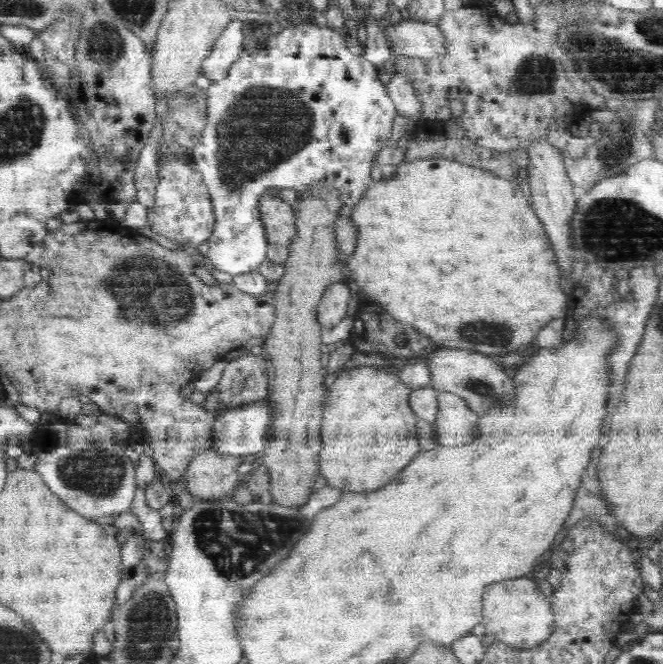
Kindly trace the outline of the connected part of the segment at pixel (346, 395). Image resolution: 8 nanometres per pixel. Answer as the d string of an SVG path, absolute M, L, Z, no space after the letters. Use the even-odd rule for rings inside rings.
M387 367L344 368L334 380L328 392L322 426L322 446L319 453L319 472L326 478L326 487L338 488L342 492L368 492L386 486L396 474L418 454L420 446L416 440L415 414L407 404L409 387L394 377L395 369Z

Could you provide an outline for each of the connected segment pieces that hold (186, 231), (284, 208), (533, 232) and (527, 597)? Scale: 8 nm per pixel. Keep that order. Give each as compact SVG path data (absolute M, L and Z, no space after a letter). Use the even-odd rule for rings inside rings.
M170 161L160 173L156 204L149 212L150 227L154 233L180 242L185 247L196 247L213 234L217 221L207 184L202 173L184 163Z
M262 192L258 198L258 220L262 221L266 239L288 245L295 236L295 216L292 205L278 197Z
M438 156L420 159L412 164L400 163L389 171L384 180L373 182L362 198L353 205L351 217L360 230L360 236L353 254L349 257L351 273L354 274L354 280L357 280L359 286L368 293L371 298L370 303L380 304L394 318L413 326L418 332L429 337L435 345L461 347L464 350L474 350L487 355L504 355L511 351L516 352L522 344L528 344L535 340L534 336L542 328L546 328L552 319L564 316L569 302L569 295L565 295L560 288L562 286L562 270L556 262L554 246L552 246L540 218L532 210L532 204L531 199L524 196L516 179L502 178L492 170L482 170L476 166L454 161L452 158L445 159ZM446 266L452 266L450 274L446 274ZM460 280L464 280L466 286L474 284L476 308L446 308L446 284L454 284L454 282L460 284Z
M524 576L506 578L485 586L483 618L486 635L494 635L510 645L528 647L546 640L552 634L555 616L549 595L543 594L533 579Z

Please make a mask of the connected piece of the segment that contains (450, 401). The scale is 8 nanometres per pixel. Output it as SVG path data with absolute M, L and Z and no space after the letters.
M438 391L436 396L438 412L436 412L433 429L436 430L436 443L438 446L450 448L459 443L470 443L474 436L476 413L467 405L467 402L452 392Z

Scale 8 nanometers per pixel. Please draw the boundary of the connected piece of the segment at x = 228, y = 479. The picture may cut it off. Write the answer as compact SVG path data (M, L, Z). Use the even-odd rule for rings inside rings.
M208 451L192 457L181 478L197 500L219 500L238 486L240 475L235 467L239 464L237 458Z

